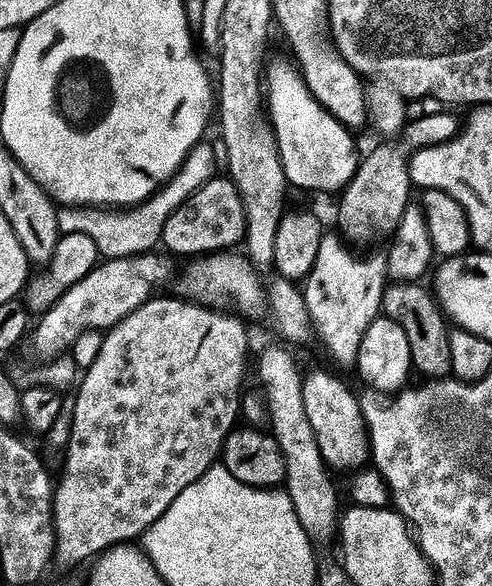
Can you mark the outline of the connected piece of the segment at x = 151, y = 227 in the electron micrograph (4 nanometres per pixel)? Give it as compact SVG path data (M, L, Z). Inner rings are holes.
M161 194L153 195L137 206L126 208L106 208L103 206L81 205L72 207L70 231L85 234L95 242L100 257L107 260L138 256L150 253L161 242L162 228L165 226L167 209Z

